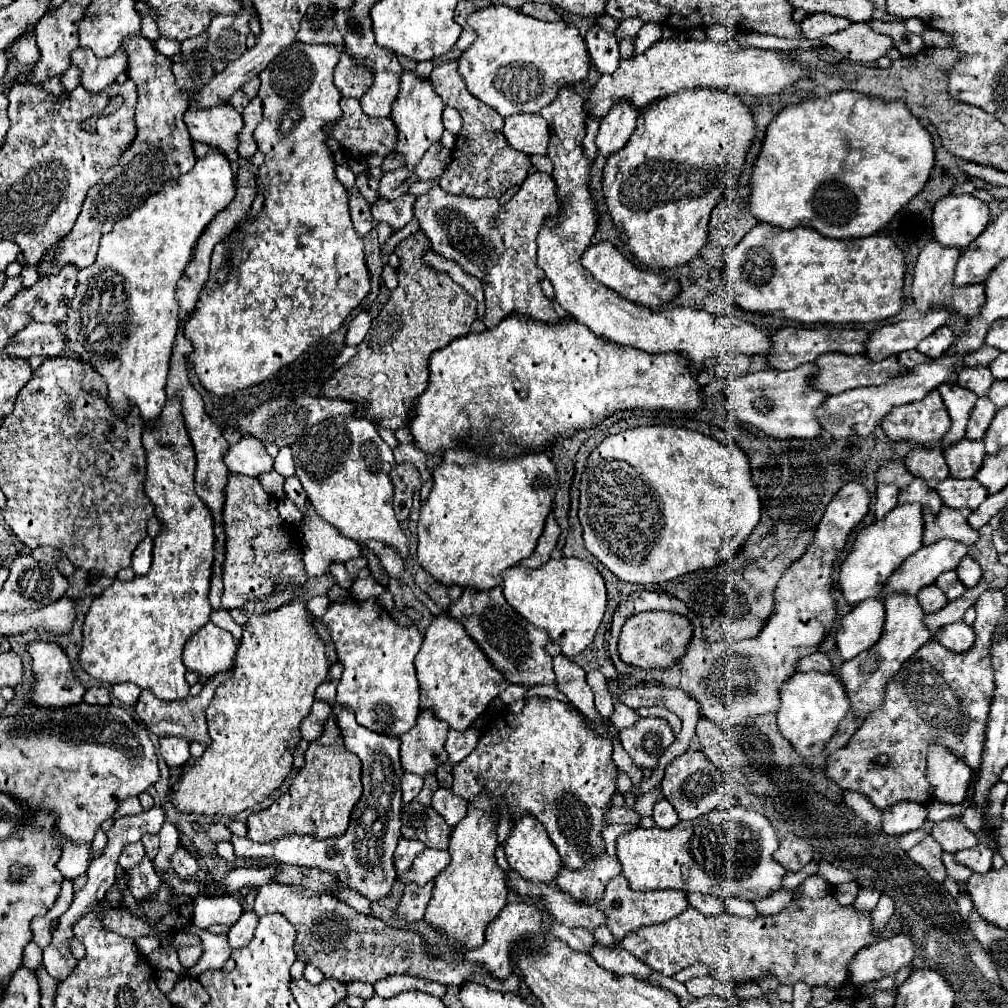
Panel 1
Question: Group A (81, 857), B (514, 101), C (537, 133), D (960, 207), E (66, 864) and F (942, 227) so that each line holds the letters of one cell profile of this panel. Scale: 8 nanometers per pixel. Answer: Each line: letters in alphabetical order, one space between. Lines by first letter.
A E
B
C
D F

